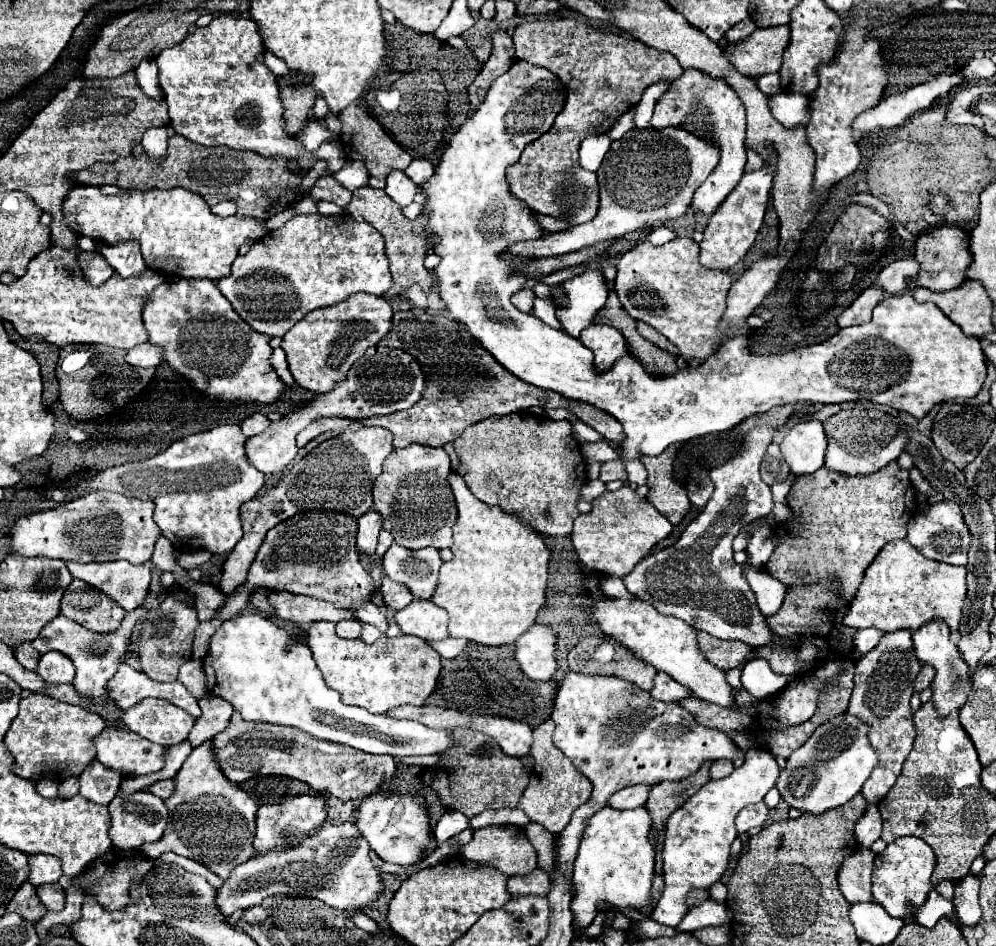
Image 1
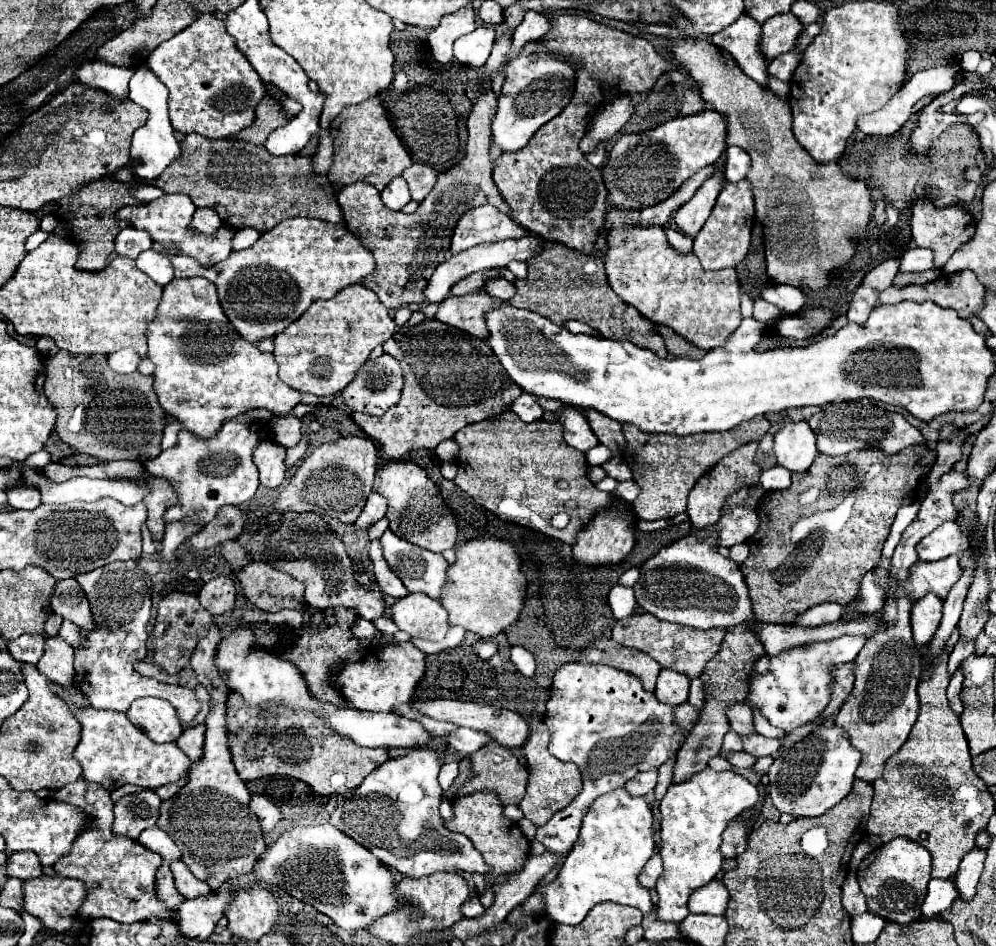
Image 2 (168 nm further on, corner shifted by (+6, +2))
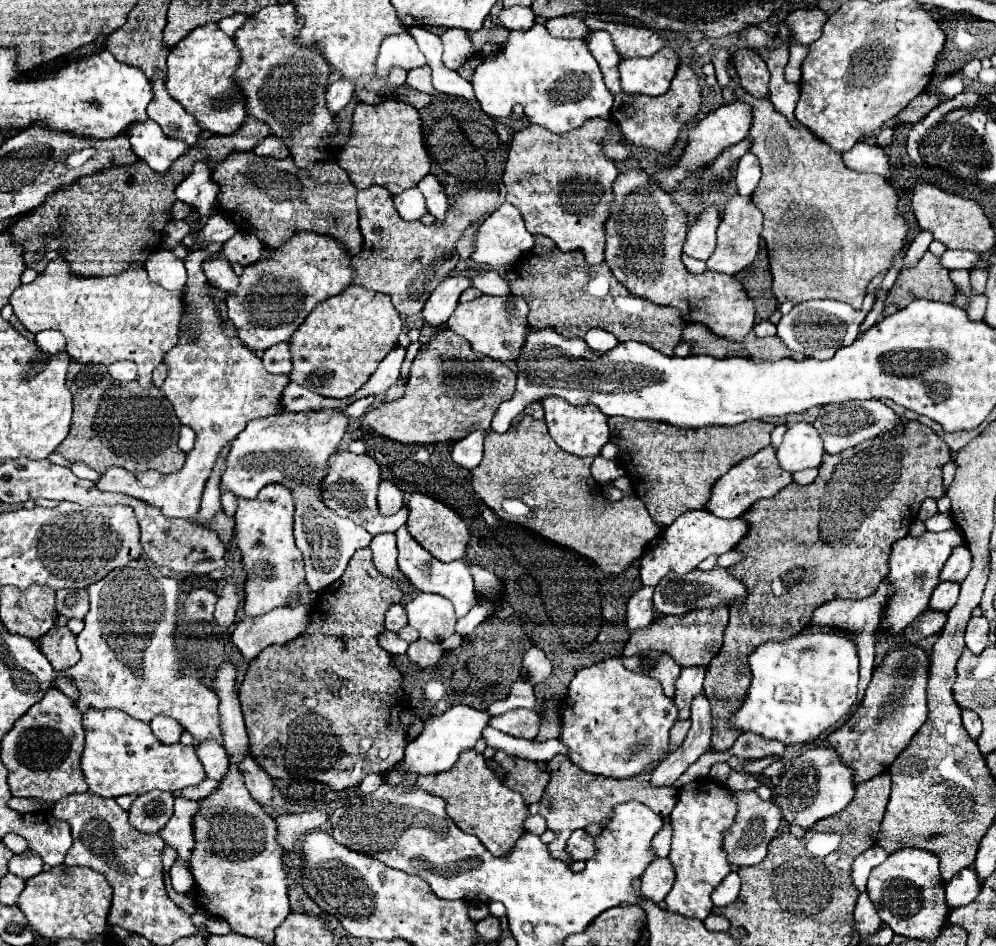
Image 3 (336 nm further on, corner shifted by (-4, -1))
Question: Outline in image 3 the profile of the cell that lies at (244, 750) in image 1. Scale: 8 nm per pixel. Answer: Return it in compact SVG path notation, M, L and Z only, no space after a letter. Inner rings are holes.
M368 547L358 549L352 555L352 561L348 563L348 569L344 571L344 575L338 581L334 581L328 589L324 589L320 593L322 601L314 603L312 611L316 611L316 613L312 613L312 623L308 625L308 629L302 635L298 635L296 639L292 639L290 643L286 643L286 645L266 647L256 659L250 661L250 667L248 667L246 677L244 677L242 685L240 685L238 697L240 697L240 703L242 703L246 731L250 735L250 755L272 779L304 777L304 779L314 779L314 781L326 783L332 791L342 791L342 789L348 789L348 787L358 787L368 773L386 775L404 757L404 749L406 749L408 743L406 743L406 733L400 727L400 713L404 711L404 707L408 707L408 701L406 701L406 695L402 691L402 675L400 675L400 671L396 667L392 667L390 653L384 651L378 645L378 635L384 631L384 613L388 611L388 607L394 605L394 603L404 603L408 599L410 591L412 591L412 585L408 587L408 593L406 593L406 591L398 589L392 579L382 577L376 571L376 567L372 563L372 553L370 553Z

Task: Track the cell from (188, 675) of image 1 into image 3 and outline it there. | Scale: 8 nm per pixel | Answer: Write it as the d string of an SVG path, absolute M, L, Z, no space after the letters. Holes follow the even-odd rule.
M60 589L56 591L56 609L60 615L72 619L84 619L88 613L88 591L86 589Z

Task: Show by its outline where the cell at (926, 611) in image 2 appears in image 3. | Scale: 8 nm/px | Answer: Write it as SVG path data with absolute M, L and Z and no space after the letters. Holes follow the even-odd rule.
M948 581L938 583L938 587L934 589L934 593L930 597L928 609L948 613L952 609L952 605L956 605L958 593L960 593L960 585L958 583L948 583Z

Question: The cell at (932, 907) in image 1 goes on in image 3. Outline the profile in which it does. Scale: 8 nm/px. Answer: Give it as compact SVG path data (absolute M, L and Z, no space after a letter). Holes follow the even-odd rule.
M962 869L946 883L946 905L950 909L972 903L980 893L980 881L974 869Z

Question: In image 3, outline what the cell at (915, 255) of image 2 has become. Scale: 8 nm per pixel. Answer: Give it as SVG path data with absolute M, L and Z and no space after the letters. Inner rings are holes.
M944 251L940 255L940 265L946 269L972 269L980 261L980 253L972 251Z

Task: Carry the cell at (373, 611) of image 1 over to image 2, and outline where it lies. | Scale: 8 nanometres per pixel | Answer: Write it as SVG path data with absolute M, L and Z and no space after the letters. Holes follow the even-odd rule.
M382 616L382 618L374 620L374 624L376 624L376 626L378 626L378 630L380 630L382 634L386 634L386 636L394 636L394 634L398 632L398 626L396 626L390 618L386 618L386 616Z

